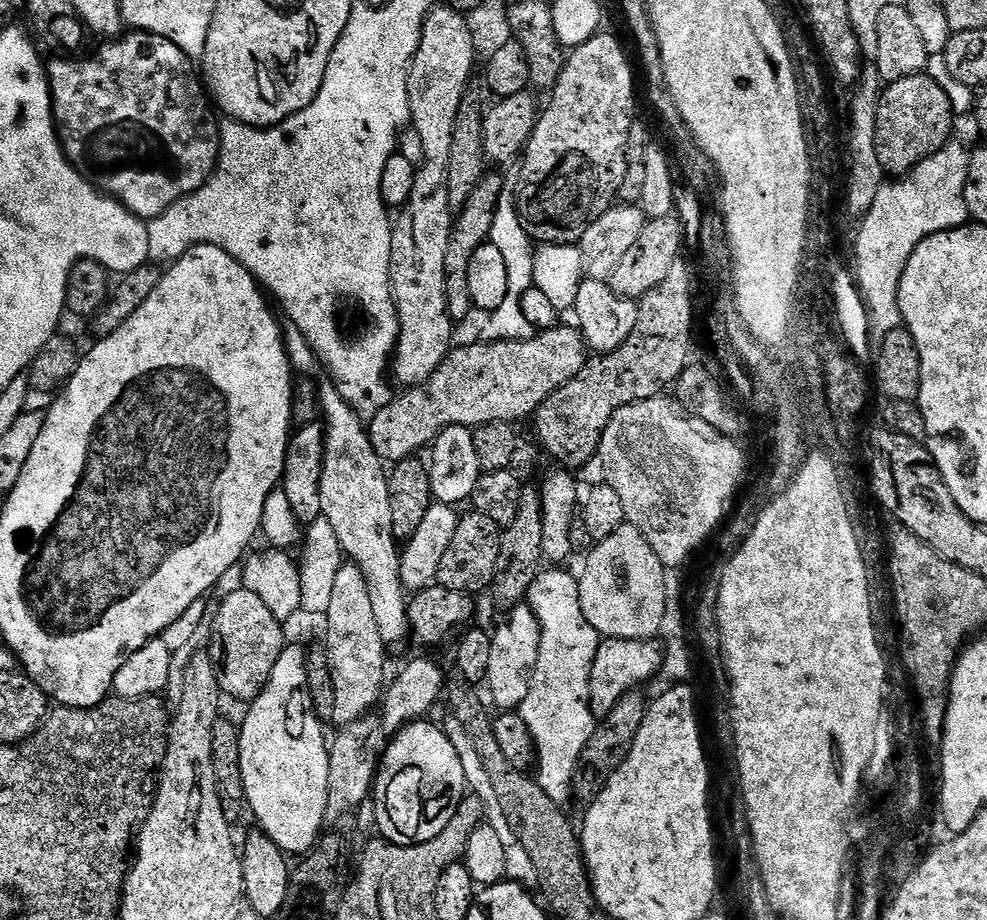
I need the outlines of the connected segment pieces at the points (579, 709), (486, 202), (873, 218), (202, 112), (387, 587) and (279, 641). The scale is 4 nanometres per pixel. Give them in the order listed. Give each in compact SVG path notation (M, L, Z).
M564 570L541 571L528 592L527 603L536 613L542 642L538 650L538 666L532 675L530 694L520 704L518 714L530 726L536 743L538 779L542 790L558 805L573 799L572 779L590 739L596 732L598 717L588 703L588 679L602 638L586 620L580 601L580 581Z
M492 174L485 175L484 179L478 182L474 194L470 194L464 209L455 217L452 233L446 246L446 262L444 263L446 306L448 307L448 315L452 317L453 321L460 322L468 315L473 315L469 281L470 258L474 258L474 250L478 250L478 246L489 243L494 226L494 214L497 206L500 205L500 197L505 195L505 192L506 188L498 177L492 176Z
M949 142L942 150L938 150L930 158L926 158L917 168L913 168L907 176L886 182L878 190L870 210L865 212L859 221L860 233L856 236L856 268L854 267L855 282L863 297L870 321L870 332L873 337L883 338L890 334L890 330L901 327L900 283L902 274L906 270L906 262L910 262L910 254L918 245L939 232L945 232L951 228L962 228L969 223L968 207L964 191L968 181L969 149L964 149L957 142Z
M128 30L119 38L101 44L104 45L89 60L64 58L68 60L51 61L49 59L47 61L46 71L48 73L48 85L52 88L56 130L60 138L60 145L64 148L64 153L67 154L70 163L90 183L96 185L104 195L111 196L123 208L134 213L139 220L147 222L158 218L166 210L170 210L170 206L174 206L174 202L178 202L184 196L189 196L191 192L197 192L212 177L212 171L216 169L216 163L220 157L221 121L216 120L217 113L214 111L213 101L206 91L206 85L197 65L196 68L192 65L195 64L193 57L187 56L181 48L174 46L174 42L170 42L170 38L162 38L158 34L150 34L139 30Z
M327 383L319 385L320 411L324 425L323 519L334 526L341 552L362 570L362 576L366 578L366 586L370 590L378 634L382 634L385 649L392 650L404 639L409 639L410 600L400 573L401 549L396 537L392 535L389 473L386 471L385 461L381 460L370 442L360 413L349 406L346 398L342 398L335 383Z
M241 586L236 590L214 608L210 655L216 663L221 693L225 697L251 702L264 689L270 674L274 674L274 666L286 647L285 625L256 594Z

